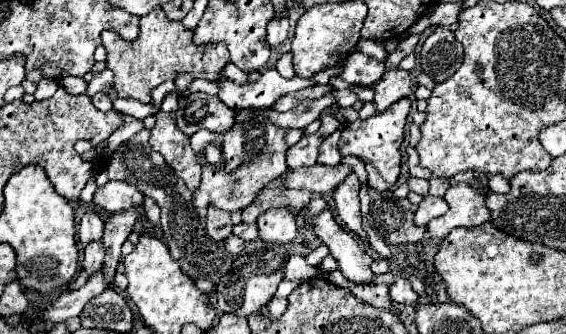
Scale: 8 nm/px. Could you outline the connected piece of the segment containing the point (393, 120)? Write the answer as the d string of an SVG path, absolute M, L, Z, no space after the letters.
M401 99L393 103L389 109L385 109L379 115L371 115L365 121L355 121L343 127L341 139L339 139L339 151L341 155L357 155L359 159L365 161L367 175L369 175L369 185L377 191L387 191L389 187L395 185L399 177L399 167L401 167L401 143L403 143L403 127L405 119L411 109L411 99Z

